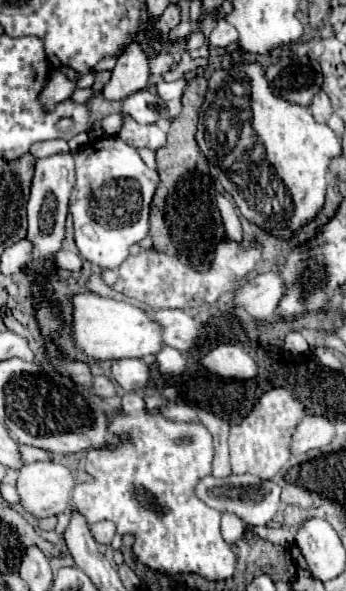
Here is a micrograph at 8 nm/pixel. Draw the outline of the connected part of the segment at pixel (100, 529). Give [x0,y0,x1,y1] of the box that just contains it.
[90,520,116,546]

